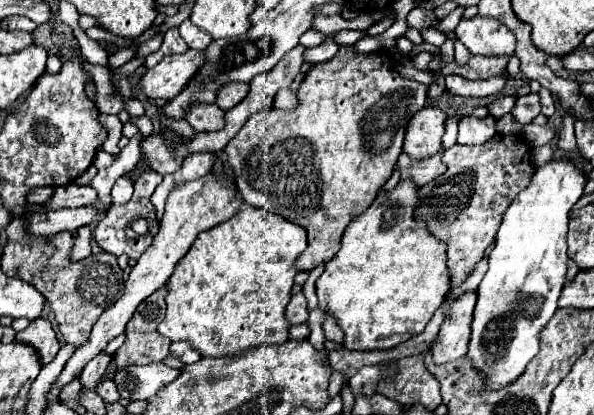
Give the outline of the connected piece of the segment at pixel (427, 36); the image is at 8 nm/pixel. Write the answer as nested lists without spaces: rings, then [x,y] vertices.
[[[425,28],[425,30],[421,30],[421,36],[423,36],[425,42],[435,44],[435,46],[441,46],[441,44],[447,40],[447,34],[437,32],[437,30],[433,30],[433,28]]]

